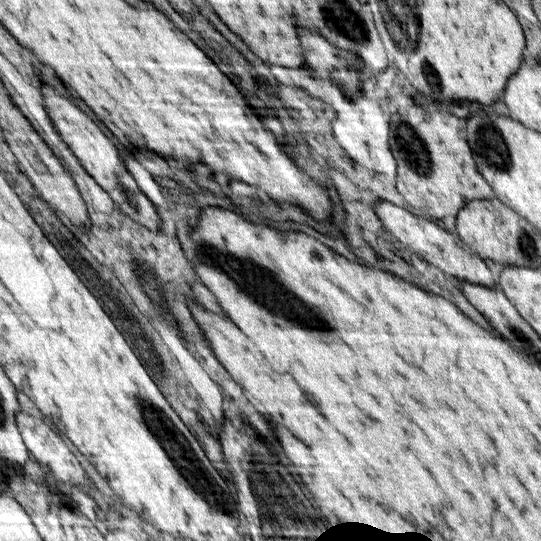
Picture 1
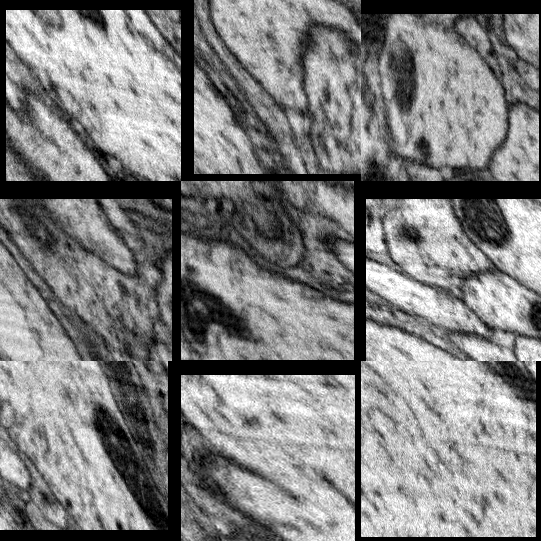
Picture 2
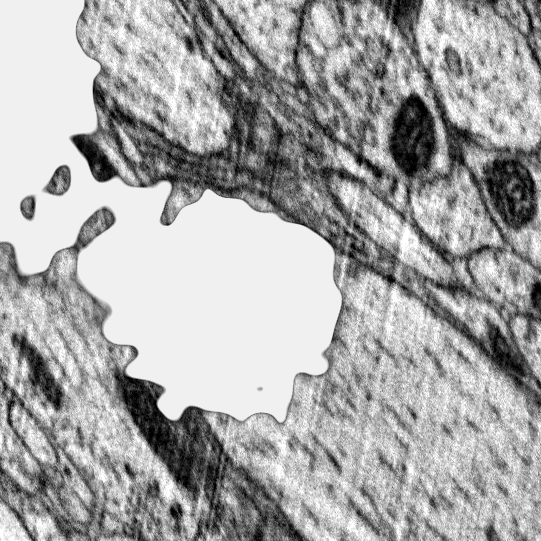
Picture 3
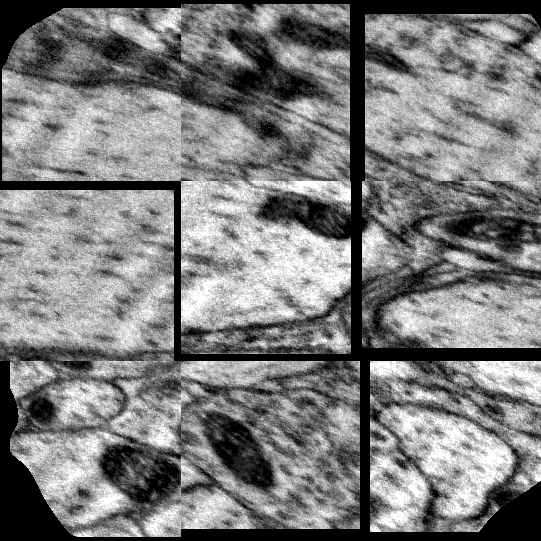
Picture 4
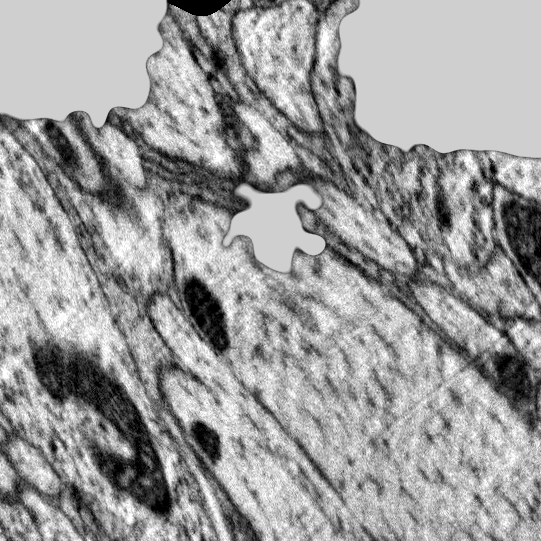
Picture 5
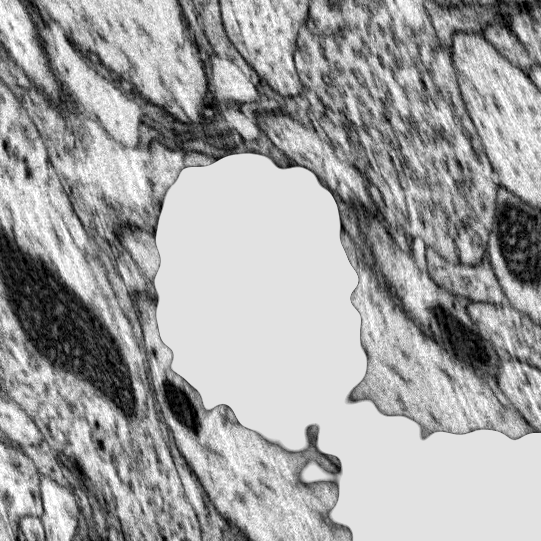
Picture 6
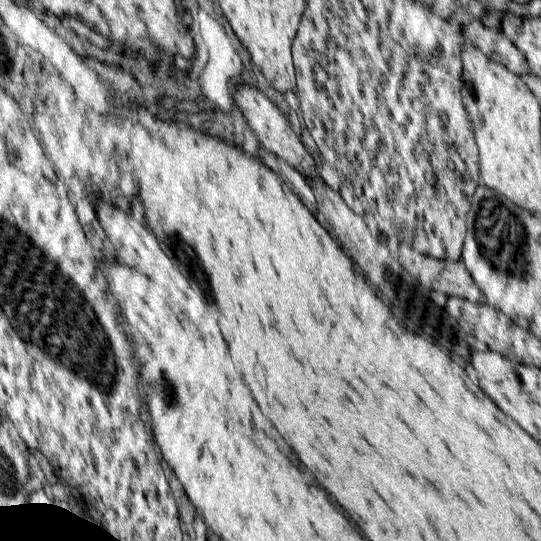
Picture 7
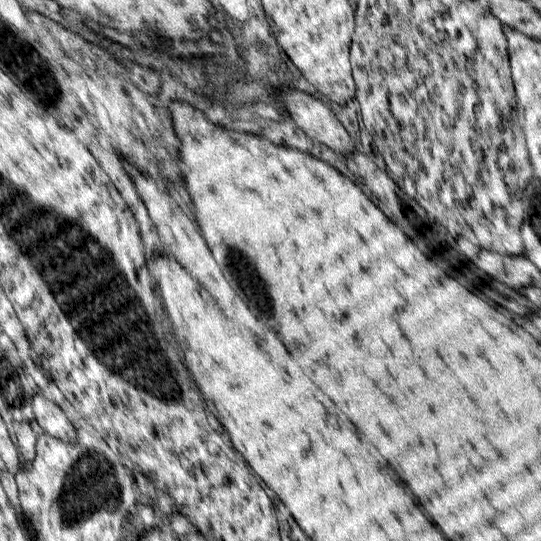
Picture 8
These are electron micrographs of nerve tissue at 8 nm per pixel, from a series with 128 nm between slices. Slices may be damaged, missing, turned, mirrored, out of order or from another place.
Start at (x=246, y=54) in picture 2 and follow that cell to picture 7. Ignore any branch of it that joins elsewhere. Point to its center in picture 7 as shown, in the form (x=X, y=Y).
(x=262, y=2)

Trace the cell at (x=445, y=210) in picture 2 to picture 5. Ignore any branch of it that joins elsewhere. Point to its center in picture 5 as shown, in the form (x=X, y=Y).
(x=503, y=291)

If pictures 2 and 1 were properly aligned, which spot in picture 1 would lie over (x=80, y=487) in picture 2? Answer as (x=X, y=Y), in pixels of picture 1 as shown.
(x=125, y=475)

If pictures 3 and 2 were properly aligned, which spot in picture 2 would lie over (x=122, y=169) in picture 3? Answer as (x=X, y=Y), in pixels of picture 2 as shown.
(x=97, y=228)

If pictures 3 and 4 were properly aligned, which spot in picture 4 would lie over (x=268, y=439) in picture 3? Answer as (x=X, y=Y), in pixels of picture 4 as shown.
(x=174, y=147)

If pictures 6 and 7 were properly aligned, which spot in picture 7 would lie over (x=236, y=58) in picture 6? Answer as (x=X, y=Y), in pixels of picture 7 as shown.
(x=225, y=19)

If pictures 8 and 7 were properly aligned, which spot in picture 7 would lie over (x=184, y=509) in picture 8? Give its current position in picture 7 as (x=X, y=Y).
(x=93, y=507)

